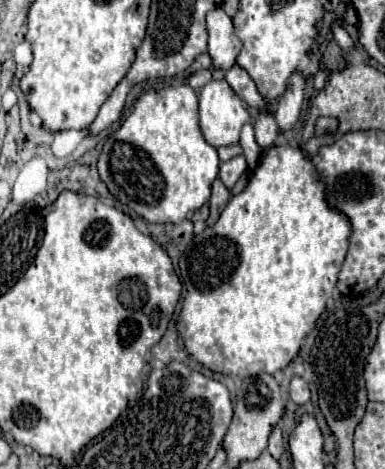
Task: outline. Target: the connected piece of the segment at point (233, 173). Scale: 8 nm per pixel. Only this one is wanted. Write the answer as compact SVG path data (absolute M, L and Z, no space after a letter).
M240 155L240 157L236 157L236 159L232 159L232 161L226 161L226 163L220 165L220 181L222 181L228 189L232 189L234 183L240 179L240 175L242 175L244 171L246 171L246 159L244 159L244 155Z

